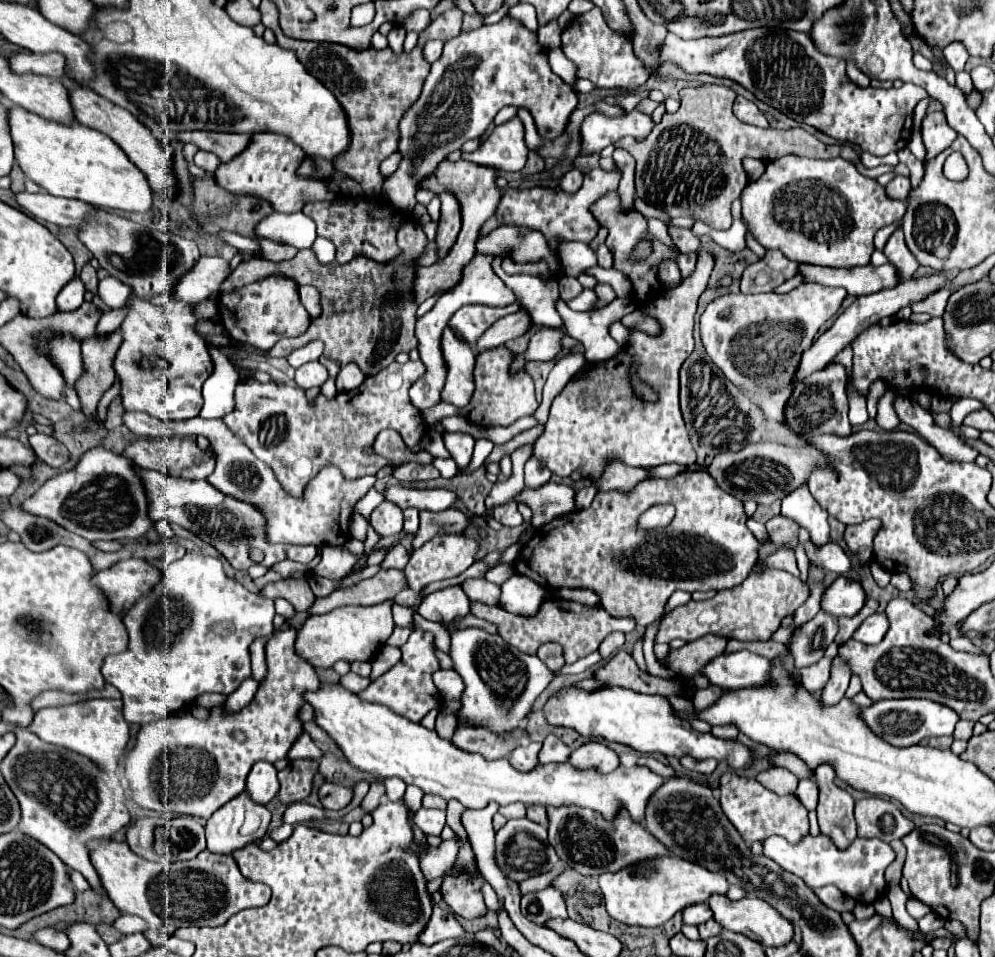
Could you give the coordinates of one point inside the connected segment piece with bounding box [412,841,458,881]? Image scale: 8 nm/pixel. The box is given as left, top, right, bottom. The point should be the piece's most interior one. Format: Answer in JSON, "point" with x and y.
{"point":[434,863]}

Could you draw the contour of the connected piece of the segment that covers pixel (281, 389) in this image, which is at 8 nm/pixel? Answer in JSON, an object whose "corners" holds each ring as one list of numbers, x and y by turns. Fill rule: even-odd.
{"corners":[[408,361,406,365,392,363,376,375,368,375,358,395,338,393,332,399,318,395,314,405,306,403,300,387,278,385,274,381,264,385,254,379,242,379,234,391,234,411,224,415,222,421,236,437,242,437,246,447,250,447,260,461,274,465,274,475,290,495,302,497,308,481,326,465,338,467,346,479,376,475,380,467,388,465,388,461,376,453,372,453,372,457,364,453,366,447,372,449,382,429,398,429,404,443,412,451,418,451,418,441,426,425,420,411,410,403,408,389,420,375,424,375,422,361],[282,433,286,433,283,439],[274,441,280,442,274,445]]}

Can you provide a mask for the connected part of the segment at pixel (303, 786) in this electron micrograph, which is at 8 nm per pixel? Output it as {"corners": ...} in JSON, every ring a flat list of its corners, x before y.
{"corners":[[288,759,286,769,278,773,280,803,292,805,304,801,312,793,316,771,318,771,318,763,312,759]]}

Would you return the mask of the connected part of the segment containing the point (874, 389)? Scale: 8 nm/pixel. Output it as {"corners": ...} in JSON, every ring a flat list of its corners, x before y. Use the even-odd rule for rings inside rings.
{"corners":[[876,380,871,384,866,399,867,411,871,419,874,419,876,417,877,403,880,397,887,391,887,389,887,385,881,380]]}

